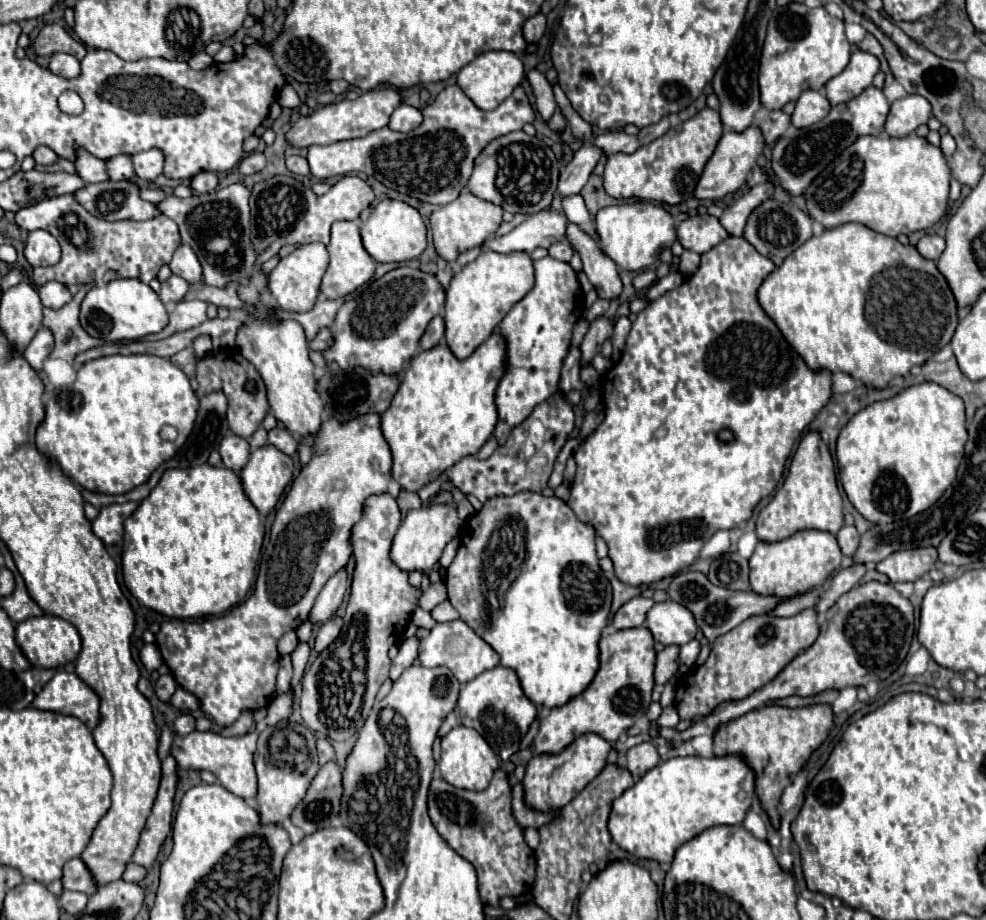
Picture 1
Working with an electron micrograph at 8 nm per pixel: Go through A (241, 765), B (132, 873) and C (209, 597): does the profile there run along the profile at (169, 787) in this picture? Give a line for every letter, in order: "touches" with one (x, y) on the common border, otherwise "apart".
A: touches (174, 759)
B: touches (140, 865)
C: apart

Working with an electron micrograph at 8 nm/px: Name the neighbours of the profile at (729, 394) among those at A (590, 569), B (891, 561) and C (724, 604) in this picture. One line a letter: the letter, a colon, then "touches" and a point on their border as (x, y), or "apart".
A: touches (581, 520)
B: apart
C: touches (678, 572)

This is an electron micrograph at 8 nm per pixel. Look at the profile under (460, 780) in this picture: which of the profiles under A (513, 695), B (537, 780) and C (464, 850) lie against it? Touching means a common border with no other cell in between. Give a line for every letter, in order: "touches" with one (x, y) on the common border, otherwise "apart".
A: touches (483, 738)
B: apart
C: touches (466, 788)

